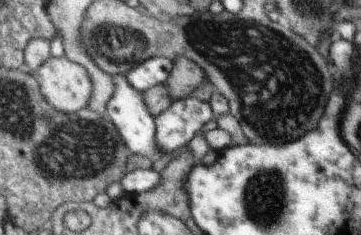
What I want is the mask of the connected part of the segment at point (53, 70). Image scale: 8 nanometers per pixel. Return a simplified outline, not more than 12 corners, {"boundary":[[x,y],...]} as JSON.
{"boundary":[[51,56],[34,78],[54,116],[87,106],[88,73]]}

